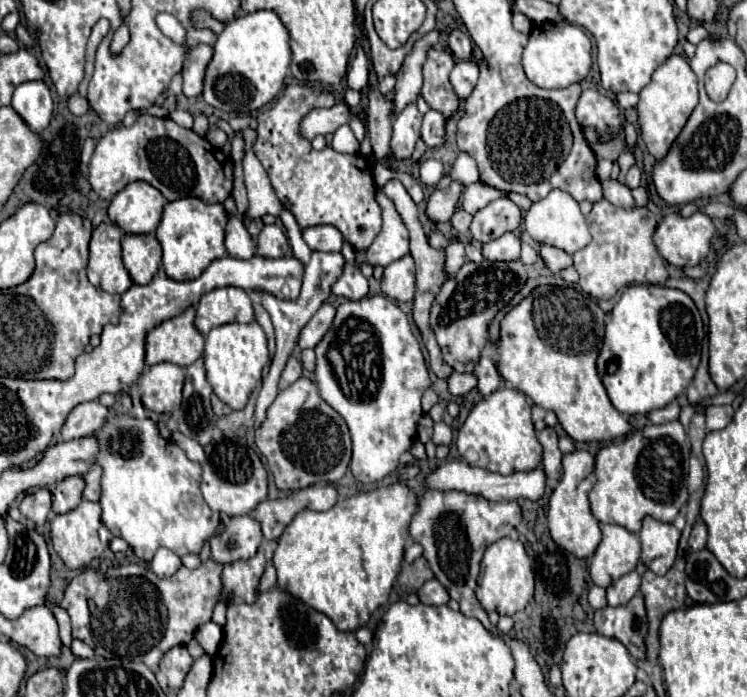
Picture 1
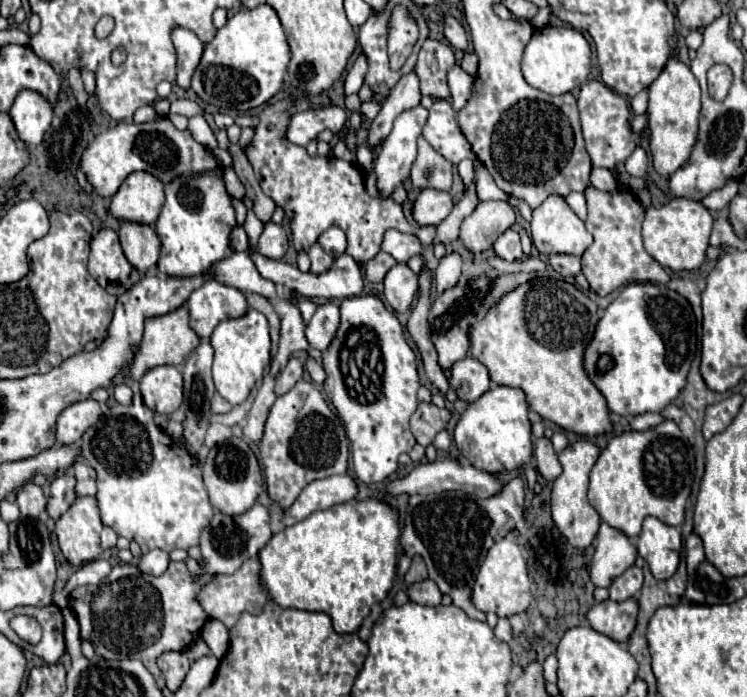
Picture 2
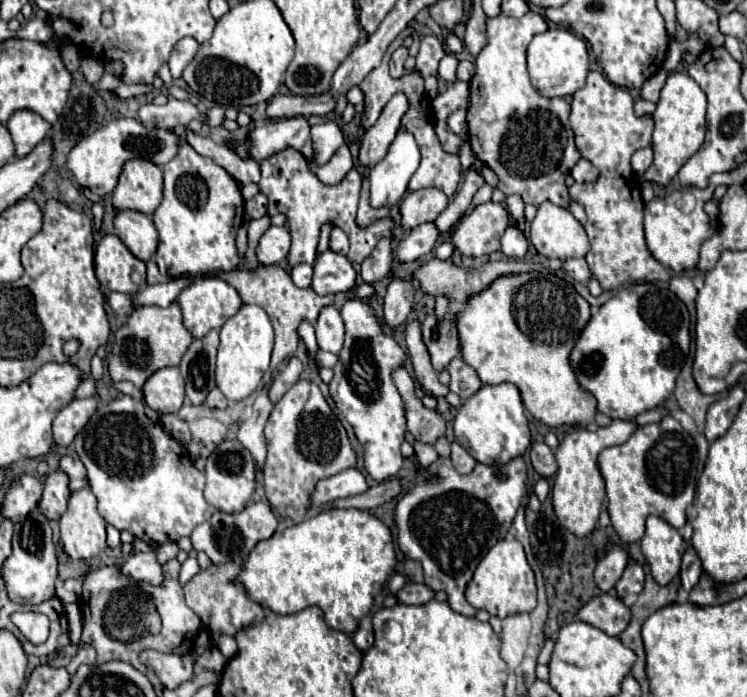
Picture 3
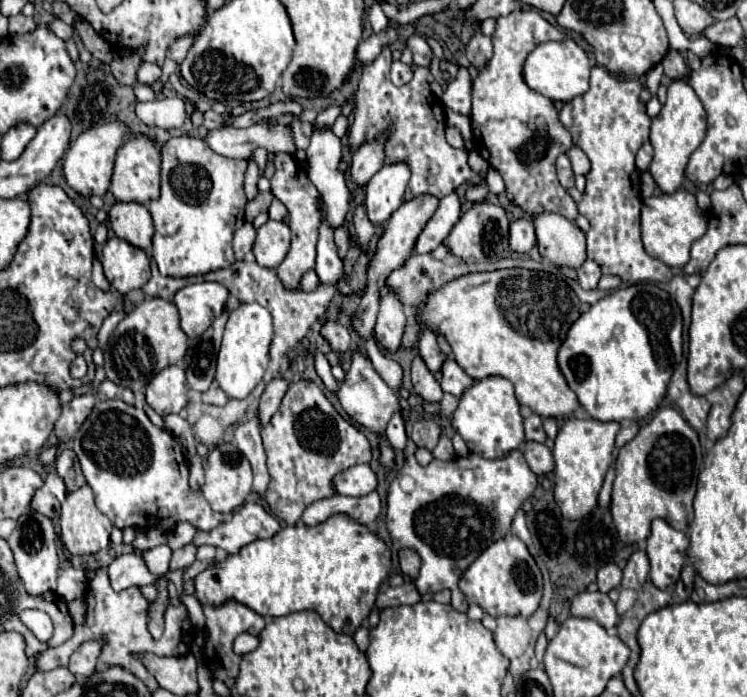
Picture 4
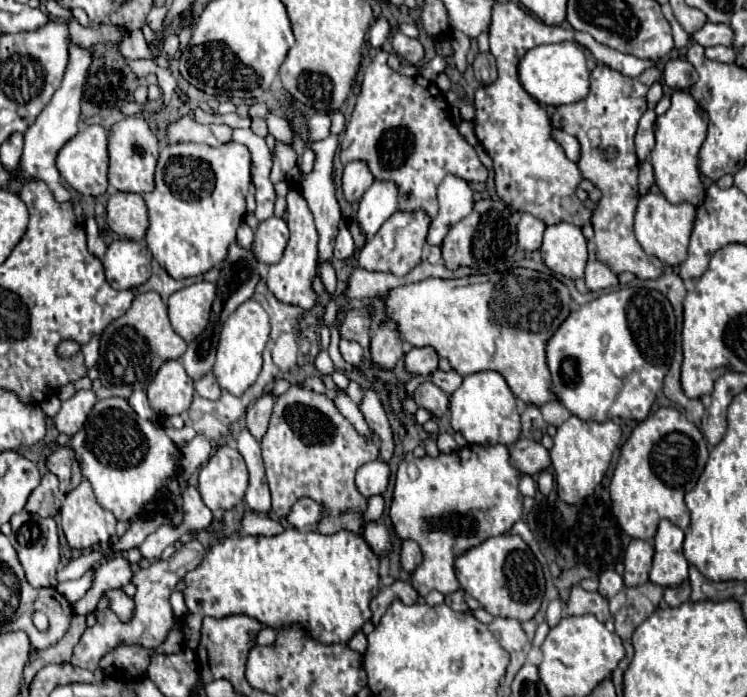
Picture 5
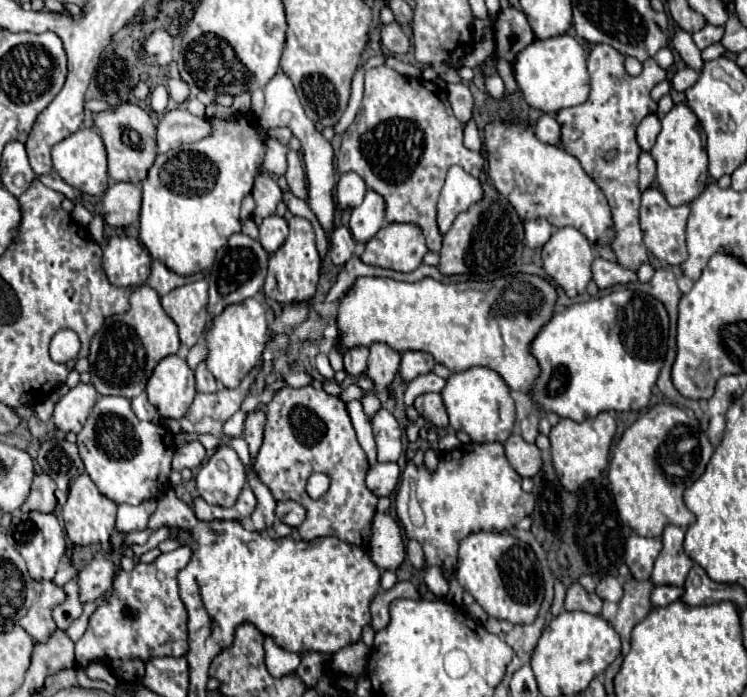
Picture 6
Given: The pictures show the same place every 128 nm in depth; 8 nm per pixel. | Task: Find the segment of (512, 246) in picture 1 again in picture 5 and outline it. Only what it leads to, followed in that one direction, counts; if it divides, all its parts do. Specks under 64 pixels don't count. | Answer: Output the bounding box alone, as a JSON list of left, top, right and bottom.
[518,214,546,250]

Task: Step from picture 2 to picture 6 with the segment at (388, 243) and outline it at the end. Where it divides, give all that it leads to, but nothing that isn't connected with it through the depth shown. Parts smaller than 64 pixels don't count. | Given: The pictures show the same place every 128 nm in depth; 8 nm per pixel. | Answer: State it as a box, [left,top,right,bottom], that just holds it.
[438,166,484,234]

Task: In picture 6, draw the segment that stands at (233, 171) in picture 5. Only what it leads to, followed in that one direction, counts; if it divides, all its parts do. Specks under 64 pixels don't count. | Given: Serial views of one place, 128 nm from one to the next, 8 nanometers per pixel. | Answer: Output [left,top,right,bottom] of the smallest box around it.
[140,112,266,276]

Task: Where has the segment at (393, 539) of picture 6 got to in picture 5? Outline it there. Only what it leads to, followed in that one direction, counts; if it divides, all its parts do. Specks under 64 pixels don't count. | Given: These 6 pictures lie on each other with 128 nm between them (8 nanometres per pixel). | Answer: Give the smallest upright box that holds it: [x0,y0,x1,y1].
[364,522,392,556]

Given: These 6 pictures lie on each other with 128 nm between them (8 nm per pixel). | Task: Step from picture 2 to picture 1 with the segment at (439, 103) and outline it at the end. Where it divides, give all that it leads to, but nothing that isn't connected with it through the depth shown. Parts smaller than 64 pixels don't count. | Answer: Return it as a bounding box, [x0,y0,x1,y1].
[422,110,446,148]

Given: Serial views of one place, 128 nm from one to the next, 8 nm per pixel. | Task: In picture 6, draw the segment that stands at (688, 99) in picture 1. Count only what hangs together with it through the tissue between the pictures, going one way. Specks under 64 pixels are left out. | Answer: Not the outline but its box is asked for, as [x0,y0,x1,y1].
[650,104,708,206]

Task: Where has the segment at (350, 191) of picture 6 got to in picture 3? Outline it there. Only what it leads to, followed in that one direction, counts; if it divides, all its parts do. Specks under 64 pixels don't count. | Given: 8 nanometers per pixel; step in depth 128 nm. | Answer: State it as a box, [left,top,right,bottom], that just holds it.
[358,94,408,168]

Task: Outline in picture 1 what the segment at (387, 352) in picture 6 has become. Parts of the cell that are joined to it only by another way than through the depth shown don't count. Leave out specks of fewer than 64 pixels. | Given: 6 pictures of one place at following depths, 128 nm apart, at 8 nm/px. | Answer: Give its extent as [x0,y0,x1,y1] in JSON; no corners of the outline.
[382,256,414,302]

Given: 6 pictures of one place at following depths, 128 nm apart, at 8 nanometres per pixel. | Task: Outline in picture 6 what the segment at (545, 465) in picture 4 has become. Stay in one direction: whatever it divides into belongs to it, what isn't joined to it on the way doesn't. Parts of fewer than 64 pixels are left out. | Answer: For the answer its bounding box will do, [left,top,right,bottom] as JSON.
[504,434,542,478]

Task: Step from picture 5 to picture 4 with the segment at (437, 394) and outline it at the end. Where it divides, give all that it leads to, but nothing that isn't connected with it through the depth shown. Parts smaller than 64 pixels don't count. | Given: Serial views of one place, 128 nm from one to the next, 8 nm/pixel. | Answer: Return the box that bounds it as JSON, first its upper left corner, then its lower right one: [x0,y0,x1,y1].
[412,356,444,402]

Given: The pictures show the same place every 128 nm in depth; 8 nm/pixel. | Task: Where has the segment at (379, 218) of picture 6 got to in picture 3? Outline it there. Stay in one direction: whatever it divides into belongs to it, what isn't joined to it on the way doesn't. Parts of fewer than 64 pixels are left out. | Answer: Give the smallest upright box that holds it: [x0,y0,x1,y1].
[368,130,420,208]

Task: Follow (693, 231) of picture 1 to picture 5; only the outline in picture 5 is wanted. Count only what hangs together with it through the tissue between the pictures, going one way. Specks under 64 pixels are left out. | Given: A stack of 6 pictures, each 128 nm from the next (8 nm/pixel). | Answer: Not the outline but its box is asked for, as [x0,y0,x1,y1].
[634,192,696,266]

